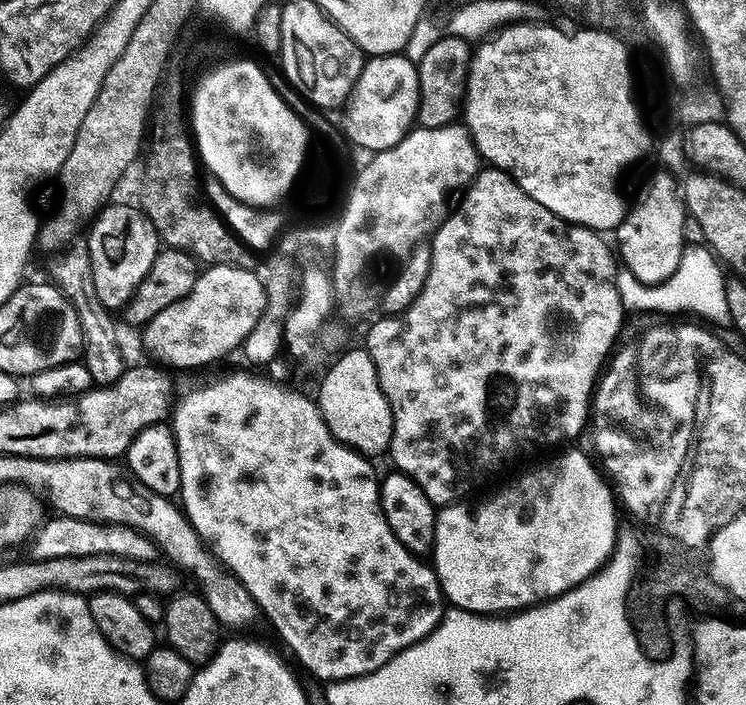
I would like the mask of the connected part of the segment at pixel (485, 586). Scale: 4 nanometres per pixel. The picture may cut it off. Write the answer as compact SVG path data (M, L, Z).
M572 448L569 452L564 452L561 456L556 456L553 460L548 460L545 464L540 464L537 468L532 468L529 472L514 477L505 488L498 489L493 496L478 501L476 505L468 504L469 502L457 502L445 504L437 511L430 563L436 570L437 578L440 579L440 591L444 593L445 601L451 607L481 614L511 614L520 611L522 608L531 608L533 604L543 604L545 600L551 600L554 596L561 596L575 584L580 584L589 576L595 575L597 569L612 555L612 547L616 544L618 500L609 481L602 475L601 469L594 463L593 457L589 456L584 452L579 452L576 448Z

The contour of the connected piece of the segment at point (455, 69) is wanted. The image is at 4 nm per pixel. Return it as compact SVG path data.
M445 35L423 54L416 64L420 87L420 101L416 111L419 127L442 127L453 123L461 115L473 51L469 41L456 35Z

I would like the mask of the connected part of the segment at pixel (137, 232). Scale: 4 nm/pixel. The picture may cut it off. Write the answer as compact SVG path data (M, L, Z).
M135 203L132 204L105 204L86 232L86 258L92 267L94 290L98 290L102 306L109 310L123 309L142 278L146 278L150 266L154 266L156 255L162 251L161 238L150 218L146 218L144 211Z

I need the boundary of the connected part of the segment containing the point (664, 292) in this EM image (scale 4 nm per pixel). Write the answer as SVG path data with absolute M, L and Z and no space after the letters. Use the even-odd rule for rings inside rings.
M707 246L685 247L682 258L678 262L678 270L674 270L674 274L670 274L670 278L666 278L661 284L645 284L640 288L643 283L638 282L634 274L622 276L618 271L616 273L620 301L624 303L629 313L693 312L694 315L701 316L701 318L696 317L701 321L709 320L709 322L704 321L709 325L729 323L730 311L726 302L725 279L726 272L721 261Z

